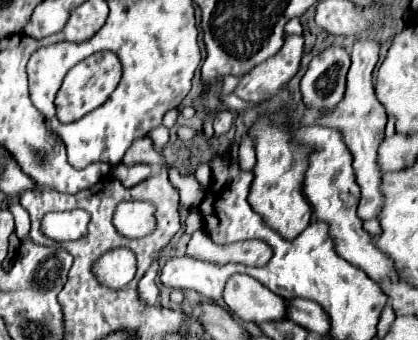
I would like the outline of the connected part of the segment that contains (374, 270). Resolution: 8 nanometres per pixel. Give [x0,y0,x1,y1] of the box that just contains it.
[297,126,401,284]

